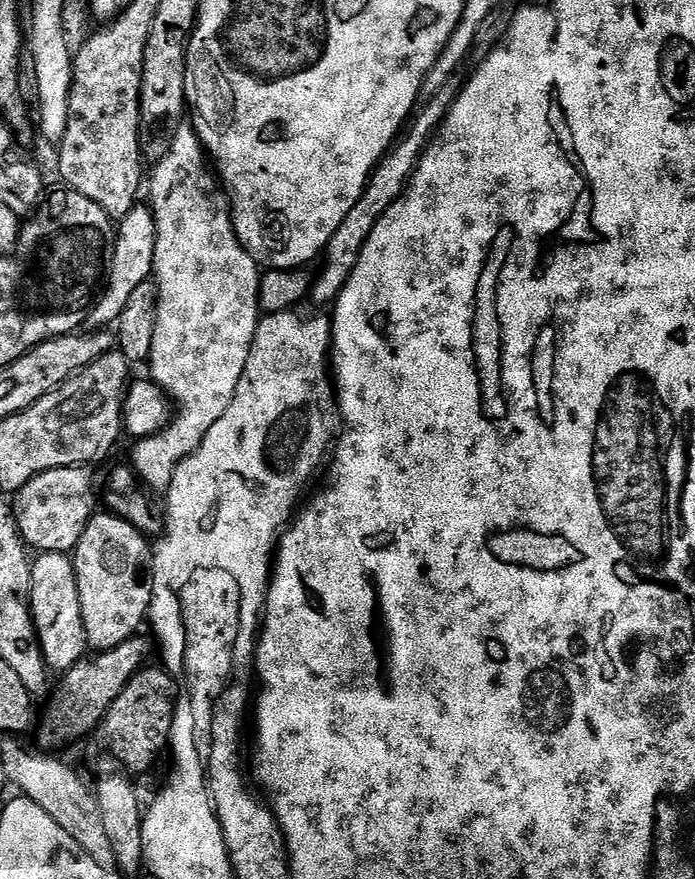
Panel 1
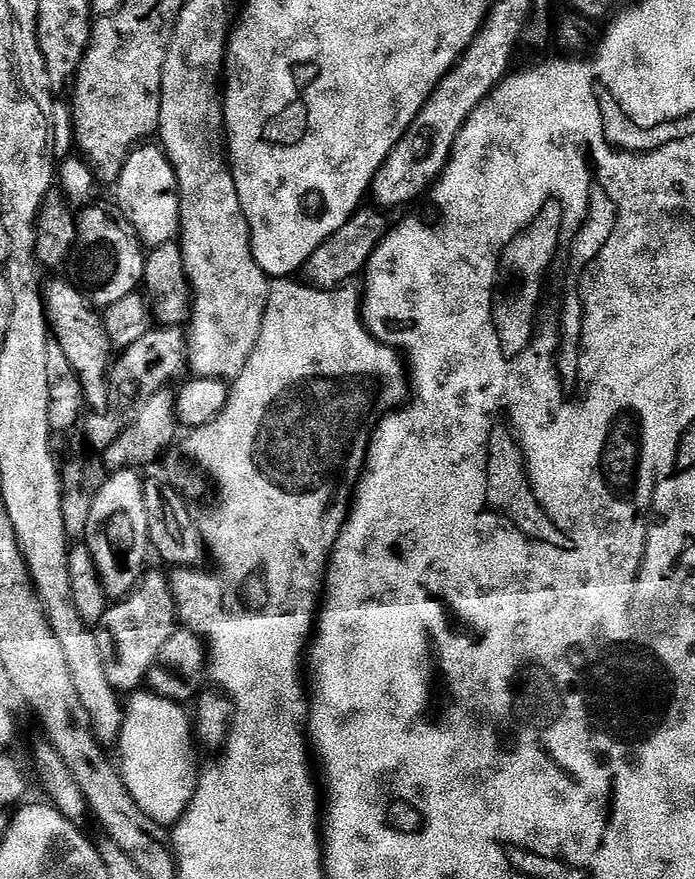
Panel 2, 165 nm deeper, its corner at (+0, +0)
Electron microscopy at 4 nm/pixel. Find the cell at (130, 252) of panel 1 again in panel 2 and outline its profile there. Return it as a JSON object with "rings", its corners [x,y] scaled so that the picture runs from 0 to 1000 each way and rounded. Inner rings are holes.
{"rings":[[[219,162],[191,168],[176,189],[176,198],[164,206],[164,231],[193,257],[201,276],[209,280],[237,278],[259,267],[259,217],[256,203],[236,170]]]}

